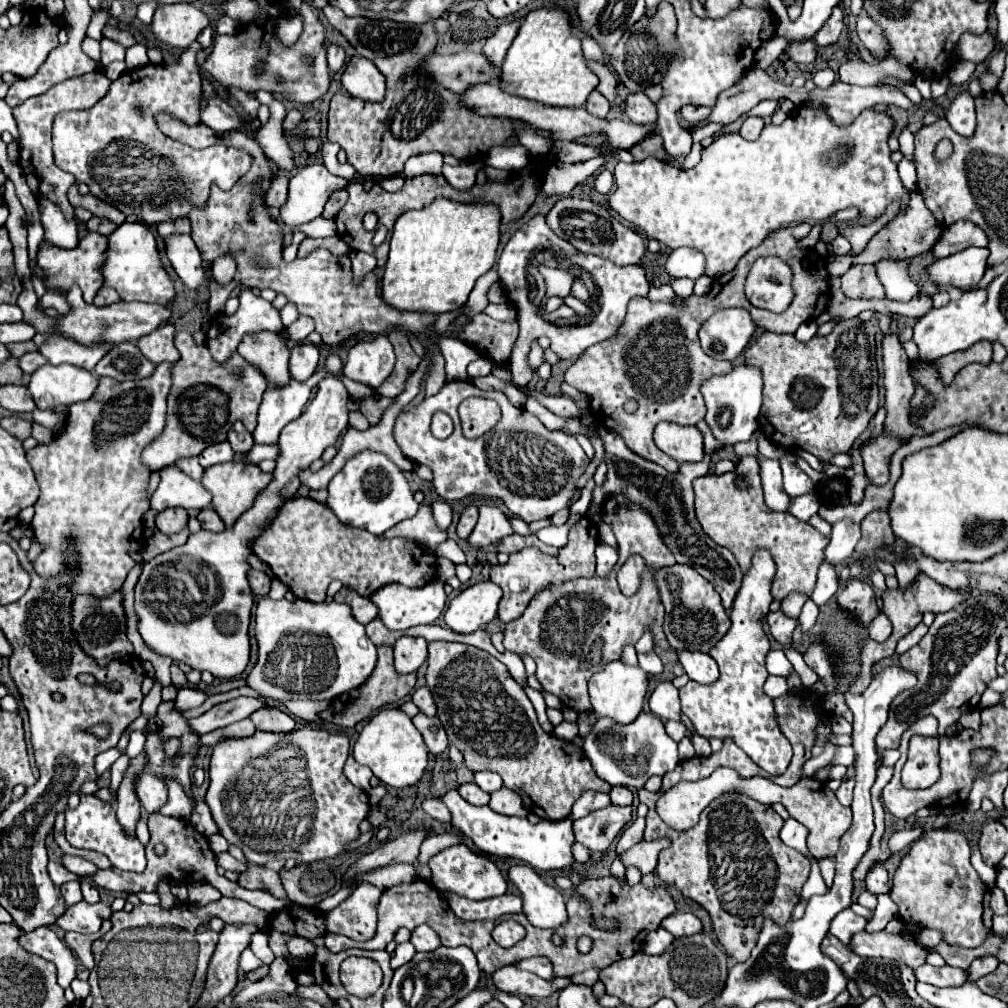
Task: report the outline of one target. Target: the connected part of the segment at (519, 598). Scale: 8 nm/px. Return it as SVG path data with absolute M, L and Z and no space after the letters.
M582 518L578 524L574 524L568 532L568 546L558 552L554 558L544 558L538 548L524 548L510 556L508 564L494 566L490 572L490 580L502 588L502 600L498 604L498 618L508 624L514 618L522 614L522 610L528 606L532 596L540 592L542 588L550 584L566 582L568 578L590 578L596 572L596 524L590 518Z

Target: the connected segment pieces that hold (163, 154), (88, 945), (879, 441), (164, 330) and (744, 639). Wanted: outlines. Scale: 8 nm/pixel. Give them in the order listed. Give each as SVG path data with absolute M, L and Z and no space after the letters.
M198 41L182 54L176 64L148 64L144 68L128 70L112 82L110 92L86 112L60 112L54 118L52 142L56 166L74 174L78 182L86 182L90 192L104 202L110 202L124 214L136 214L148 226L156 226L162 220L174 220L176 216L188 216L194 206L204 206L210 194L210 186L216 184L222 190L230 190L252 166L252 156L242 148L212 146L204 150L190 148L164 136L154 122L154 116L162 110L174 110L174 104L198 104L196 96L202 90L202 78L196 68L196 54L201 49Z
M104 922L102 928L96 934L81 934L78 932L68 932L64 942L72 948L72 952L78 956L78 960L84 964L84 968L92 970L94 968L94 956L92 956L92 942L102 938L110 930L110 922Z
M880 434L876 440L862 448L862 460L866 468L866 476L874 486L884 486L888 482L888 466L892 454L902 446L896 438L888 438L888 434Z
M164 324L164 326L156 328L154 332L146 334L144 338L140 338L136 342L136 346L154 364L162 364L162 362L174 364L180 360L180 352L174 346L174 332L176 330L172 324Z
M756 550L752 558L752 568L744 576L742 588L736 596L732 614L730 614L730 630L726 636L712 646L710 656L716 660L720 668L720 678L714 684L698 684L689 680L684 688L680 688L682 712L692 720L696 732L704 738L734 738L734 742L768 774L780 776L786 772L792 746L786 736L780 732L774 718L772 698L764 694L762 686L768 678L764 658L770 650L768 636L764 634L762 622L768 614L768 606L772 604L772 582L776 574L776 564L768 550Z

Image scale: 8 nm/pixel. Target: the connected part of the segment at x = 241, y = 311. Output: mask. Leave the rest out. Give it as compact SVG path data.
M240 292L238 312L234 316L222 314L210 322L210 330L206 334L208 348L218 362L224 362L236 352L236 346L242 340L242 336L256 330L284 330L280 314L264 298L254 296L252 292Z

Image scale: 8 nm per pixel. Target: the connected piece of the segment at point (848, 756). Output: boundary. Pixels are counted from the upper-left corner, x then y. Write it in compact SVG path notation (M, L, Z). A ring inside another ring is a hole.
M840 746L836 748L836 754L834 758L830 760L830 764L842 764L842 766L852 766L852 760L854 760L854 750L852 746Z

